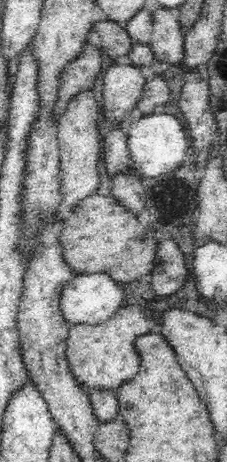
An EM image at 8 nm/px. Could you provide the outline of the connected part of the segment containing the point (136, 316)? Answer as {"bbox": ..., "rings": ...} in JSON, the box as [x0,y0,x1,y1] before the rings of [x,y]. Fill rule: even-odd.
{"bbox":[64,306,162,389],"rings":[[[154,306],[120,307],[105,322],[96,324],[72,325],[68,335],[68,350],[64,355],[68,357],[72,375],[86,387],[92,389],[118,389],[138,374],[142,359],[136,351],[136,338],[144,334],[160,333],[162,330],[162,312]]]}

